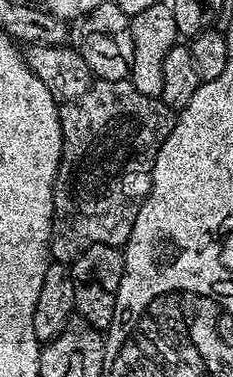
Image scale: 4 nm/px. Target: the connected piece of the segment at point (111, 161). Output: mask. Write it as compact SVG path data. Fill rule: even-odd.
M67 44L30 45L23 50L24 62L30 67L30 71L34 71L34 75L38 75L38 79L42 79L42 83L46 83L46 91L50 91L50 95L58 107L58 119L62 127L64 150L60 156L60 169L56 172L56 185L52 189L52 243L50 246L50 257L56 263L71 263L85 253L87 249L95 245L123 247L128 244L128 236L134 227L134 219L138 219L138 211L142 207L144 200L147 199L148 192L152 186L152 168L156 162L156 156L166 139L166 135L170 135L174 120L173 110L166 108L159 97L142 95L142 91L138 91L132 86L131 80L107 81L96 76L92 72L92 68L82 59L79 51L75 48L68 48Z

